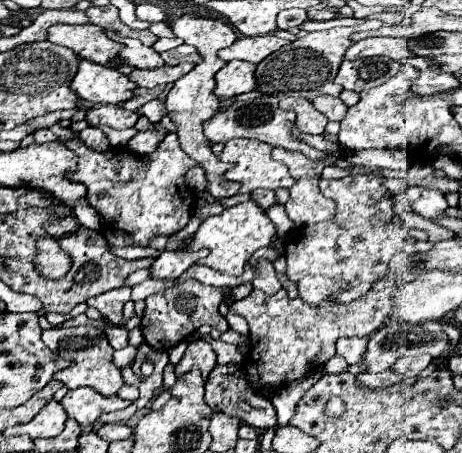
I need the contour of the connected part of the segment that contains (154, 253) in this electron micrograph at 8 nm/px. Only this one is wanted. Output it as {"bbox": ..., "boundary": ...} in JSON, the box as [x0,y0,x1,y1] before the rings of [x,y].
{"bbox":[106,241,160,259],"boundary":[[[106,241],[106,245],[108,245],[108,249],[116,255],[116,257],[122,257],[122,259],[144,259],[144,257],[154,257],[157,258],[160,253],[158,250],[155,250],[151,247],[114,247],[112,243],[108,243]]]}

